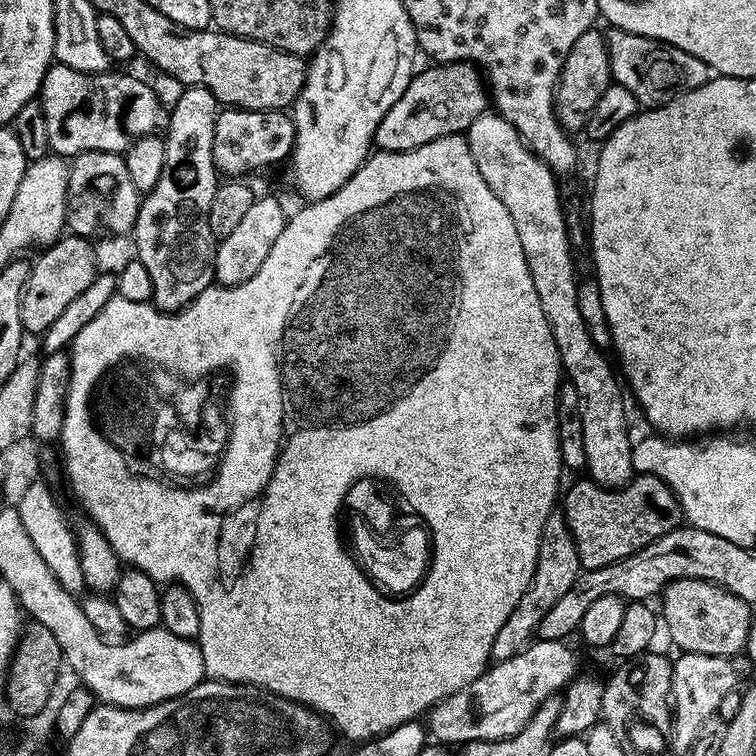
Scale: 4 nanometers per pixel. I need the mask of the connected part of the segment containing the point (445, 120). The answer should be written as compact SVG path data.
M471 62L431 65L425 72L417 71L406 86L402 98L386 110L386 118L378 122L375 147L381 152L409 152L434 138L459 136L467 133L468 127L483 112L489 111L490 92L485 77Z

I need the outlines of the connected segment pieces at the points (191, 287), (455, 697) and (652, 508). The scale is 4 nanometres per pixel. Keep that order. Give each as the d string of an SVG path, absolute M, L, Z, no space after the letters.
M188 86L183 89L184 92L176 100L176 105L173 106L172 112L167 113L166 129L168 133L163 133L162 139L166 146L166 162L162 162L162 178L158 178L158 186L154 186L154 190L150 190L141 199L140 209L138 210L138 218L136 224L132 227L130 236L131 239L136 239L136 252L134 252L135 259L142 262L142 266L146 266L146 271L149 272L150 278L154 281L154 294L152 295L151 303L155 304L161 312L179 312L194 298L198 298L198 294L202 294L202 290L206 290L213 283L214 277L212 275L212 263L216 257L216 245L218 243L217 237L212 235L210 230L210 202L214 202L214 190L218 183L218 173L216 170L216 163L212 157L212 147L214 146L214 122L216 121L216 113L218 105L214 94L210 94L210 90L205 88L198 88L195 86Z
M537 639L518 654L495 661L481 676L474 678L470 686L462 686L462 690L442 698L428 709L427 735L441 745L459 746L479 740L505 740L518 734L534 710L550 697L563 693L577 675L576 656L568 646L562 640Z
M633 475L623 488L615 490L599 488L591 479L583 479L570 485L568 493L566 488L562 496L562 511L578 550L581 569L610 566L662 538L662 534L670 534L670 530L681 527L678 498L672 488L656 476Z

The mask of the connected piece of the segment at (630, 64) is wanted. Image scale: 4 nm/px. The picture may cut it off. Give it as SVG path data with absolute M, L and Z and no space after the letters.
M609 27L606 32L606 46L610 54L610 70L615 83L626 86L634 98L645 109L661 108L666 102L683 92L694 90L710 79L710 70L702 58L686 54L676 44L664 44L649 36L639 36L621 28Z

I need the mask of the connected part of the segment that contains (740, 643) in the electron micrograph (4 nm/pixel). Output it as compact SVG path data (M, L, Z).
M678 579L667 585L660 596L662 620L679 651L734 658L745 649L753 607L724 588L702 579Z

